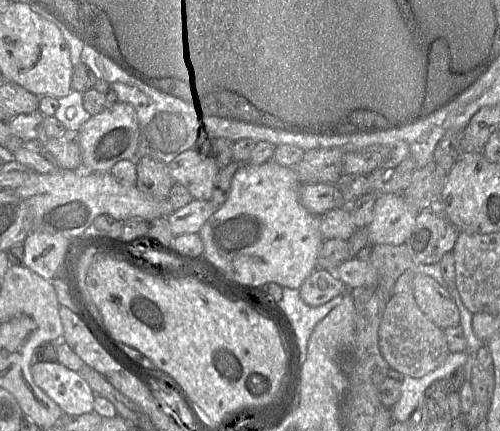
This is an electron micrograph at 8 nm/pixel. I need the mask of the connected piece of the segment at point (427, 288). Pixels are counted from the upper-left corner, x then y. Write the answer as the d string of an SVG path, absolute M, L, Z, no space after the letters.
M415 271L412 288L418 307L437 327L446 329L459 326L458 307L445 287L431 276Z

